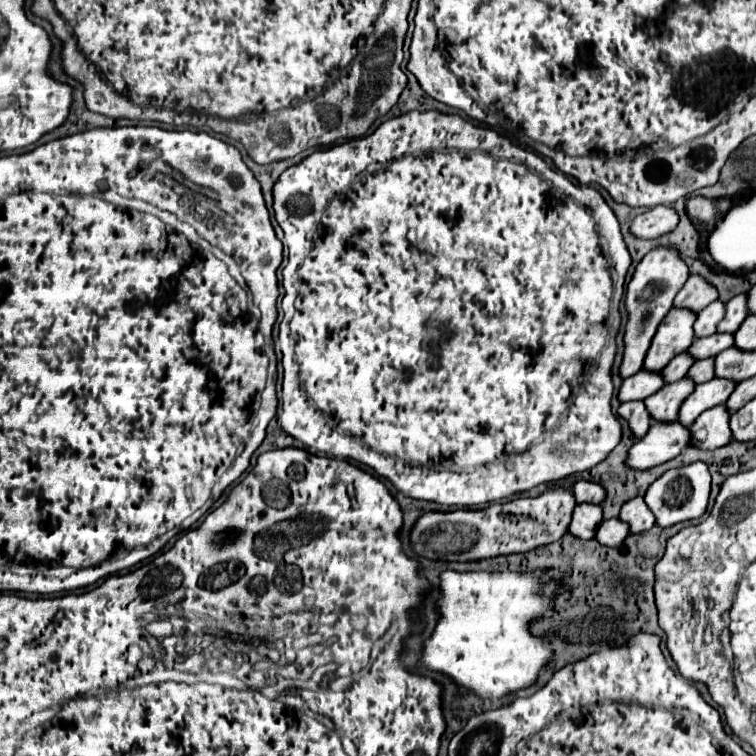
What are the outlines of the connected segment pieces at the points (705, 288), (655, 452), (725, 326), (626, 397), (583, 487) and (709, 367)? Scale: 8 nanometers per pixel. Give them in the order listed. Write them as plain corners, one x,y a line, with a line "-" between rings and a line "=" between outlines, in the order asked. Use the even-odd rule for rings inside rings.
690,275
686,285
678,291
674,299
674,307
700,313
704,307
708,307
716,299
718,299
718,291
710,283
706,283
700,275
=
678,421
668,425
654,423
648,433
630,447
626,465
636,471
646,471
674,459
688,445
690,433
=
736,295
726,303
726,315
718,325
720,333
736,333
740,323
748,317
746,309
746,295
=
642,369
636,375
622,381
618,399
620,399
620,403
644,401
646,397
656,393
662,385
664,385
664,381
662,381
662,377
658,373
648,373
648,371
=
578,481
572,485
572,495
576,497
576,503
602,503
604,501
604,489
598,483
590,481
=
714,359
696,361
692,365
692,369
688,371
688,377
692,377
692,381
696,381
696,385
704,383
704,381
710,381
714,377

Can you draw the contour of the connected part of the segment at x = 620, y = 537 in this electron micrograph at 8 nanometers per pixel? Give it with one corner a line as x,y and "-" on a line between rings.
608,519
600,523
594,539
608,547
620,547
626,537
628,537
628,525
622,523
620,519

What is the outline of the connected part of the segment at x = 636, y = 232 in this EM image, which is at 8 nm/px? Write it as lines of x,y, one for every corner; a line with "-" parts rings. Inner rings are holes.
660,205
646,213
640,213
632,221
630,233
638,239
658,239
658,237
670,233
676,225
678,225
676,211
666,205

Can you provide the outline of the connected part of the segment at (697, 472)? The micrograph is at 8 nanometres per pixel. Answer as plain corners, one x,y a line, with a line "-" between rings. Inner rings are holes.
698,461
698,463
692,463
692,465
680,467
680,469
666,471
662,477
658,477
648,487
644,501
646,501
648,509
652,509
652,513
656,517
656,525
658,527
670,527
670,525
676,525
676,523
682,523
682,521
700,519
706,511
708,495
710,495
708,465

